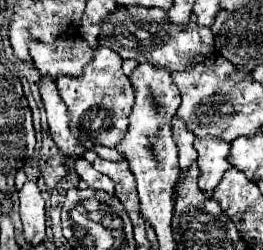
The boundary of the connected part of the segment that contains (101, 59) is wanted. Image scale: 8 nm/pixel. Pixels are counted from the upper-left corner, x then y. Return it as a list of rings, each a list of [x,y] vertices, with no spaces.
[[[99,45],[95,49],[95,59],[83,69],[81,77],[59,77],[55,81],[61,99],[69,109],[69,129],[87,151],[95,145],[115,147],[127,133],[127,115],[133,107],[133,89],[121,65],[123,59],[117,57],[113,49]]]

